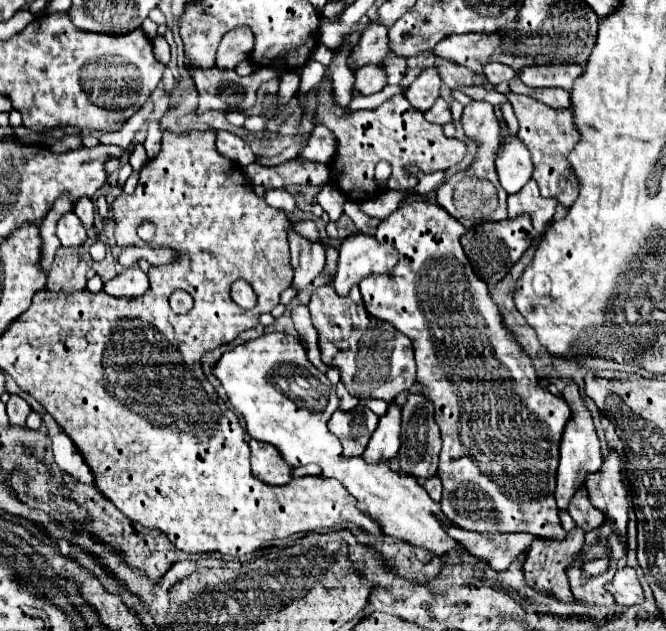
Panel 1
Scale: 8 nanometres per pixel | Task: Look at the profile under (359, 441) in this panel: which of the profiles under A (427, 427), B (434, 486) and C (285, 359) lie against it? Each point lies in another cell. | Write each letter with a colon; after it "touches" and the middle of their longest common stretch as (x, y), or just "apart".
A: apart
B: apart
C: touches (338, 437)

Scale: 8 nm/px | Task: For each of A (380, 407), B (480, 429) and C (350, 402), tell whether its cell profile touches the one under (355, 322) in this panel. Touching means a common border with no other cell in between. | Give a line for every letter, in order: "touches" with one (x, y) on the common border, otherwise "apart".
A: touches (375, 398)
B: touches (374, 315)
C: touches (348, 390)

